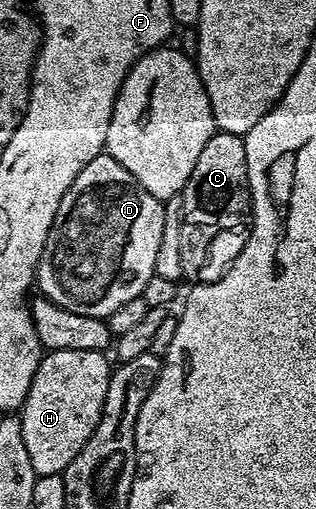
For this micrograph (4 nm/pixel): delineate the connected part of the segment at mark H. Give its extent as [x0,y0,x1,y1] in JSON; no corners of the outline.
[18,351,112,477]

